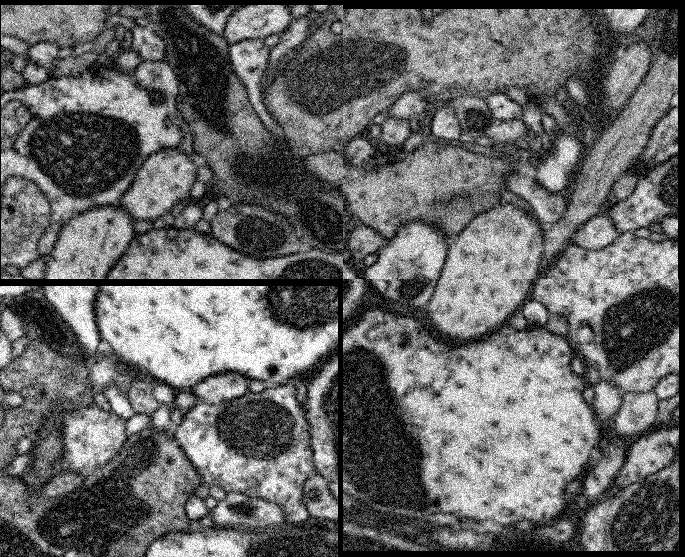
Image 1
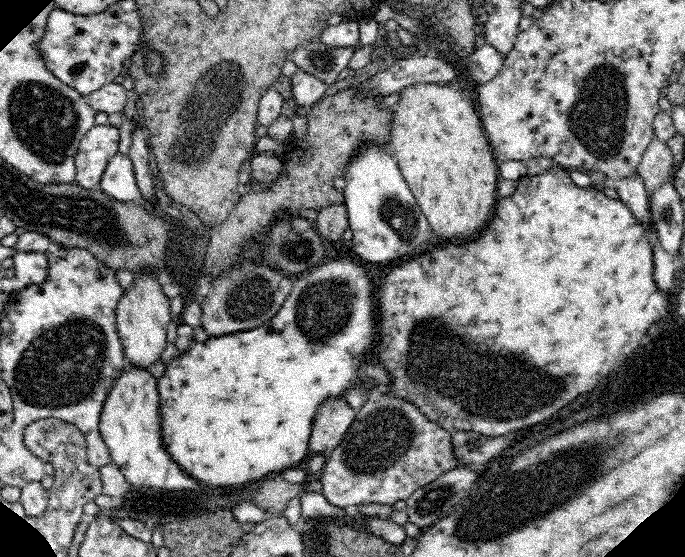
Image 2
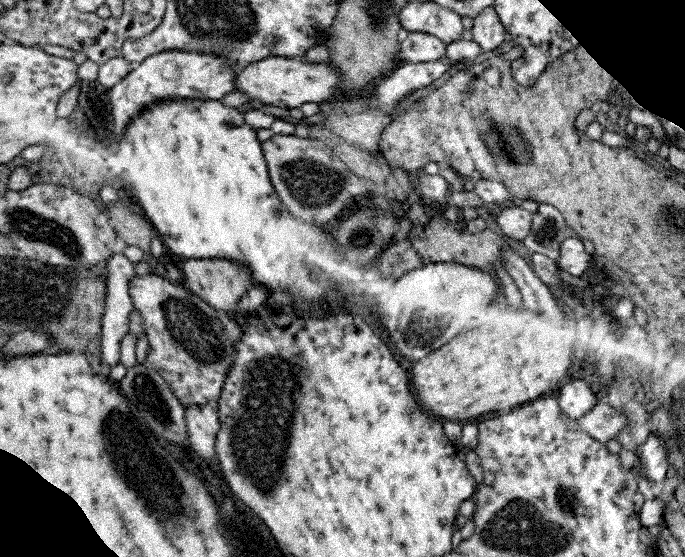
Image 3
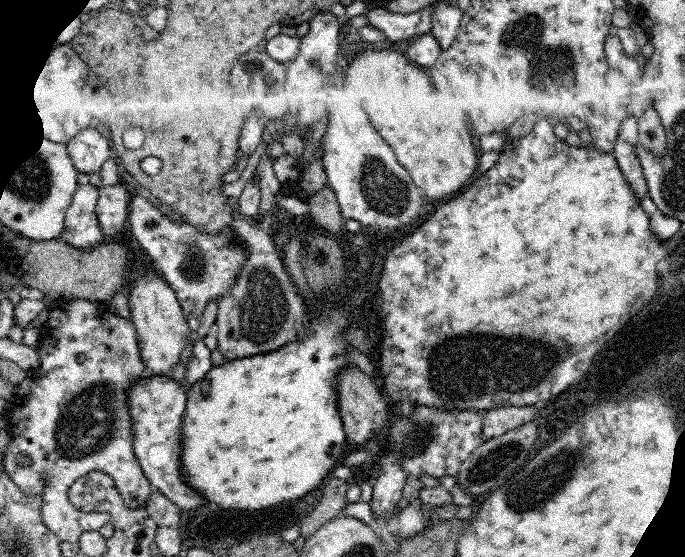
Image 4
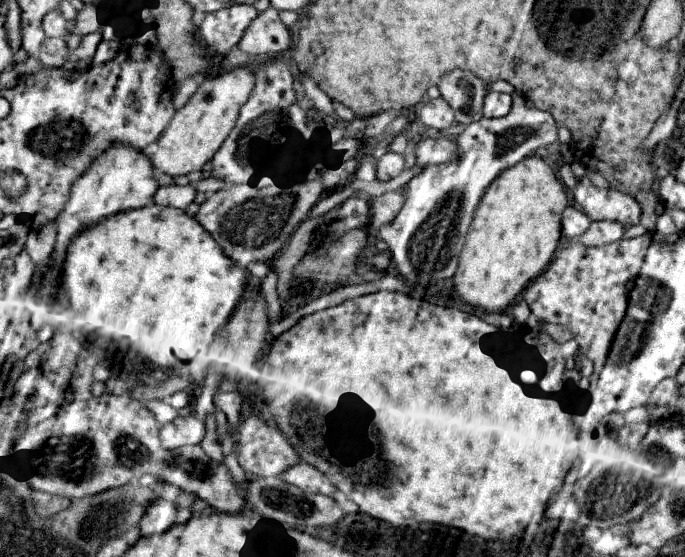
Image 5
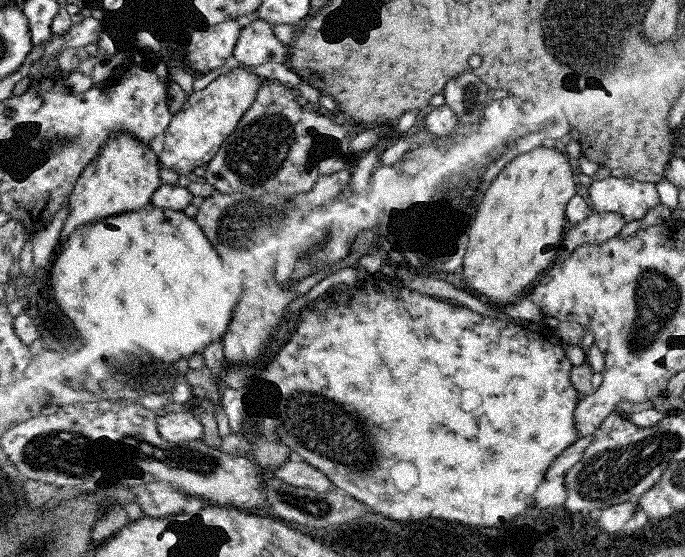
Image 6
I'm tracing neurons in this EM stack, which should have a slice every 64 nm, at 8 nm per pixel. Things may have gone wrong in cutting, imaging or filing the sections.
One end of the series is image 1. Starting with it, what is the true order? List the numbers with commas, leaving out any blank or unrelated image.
1, 2, 3, 4, 5, 6

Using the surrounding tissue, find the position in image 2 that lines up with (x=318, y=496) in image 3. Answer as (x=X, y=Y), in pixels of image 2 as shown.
(x=558, y=337)

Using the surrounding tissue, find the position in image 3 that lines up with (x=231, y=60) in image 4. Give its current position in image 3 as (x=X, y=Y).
(x=558, y=203)

